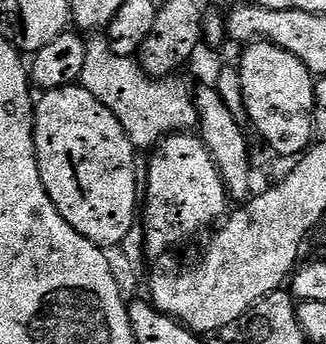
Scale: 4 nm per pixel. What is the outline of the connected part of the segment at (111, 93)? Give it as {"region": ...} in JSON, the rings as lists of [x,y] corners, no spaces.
{"region":[[[93,35],[88,38],[83,59],[83,75],[79,84],[82,89],[91,91],[91,95],[95,95],[95,99],[99,99],[99,103],[103,103],[103,107],[107,107],[111,115],[119,119],[123,131],[138,150],[149,148],[152,150],[161,145],[174,131],[189,131],[197,125],[197,109],[193,106],[193,93],[183,82],[177,80],[181,79],[148,77],[134,58],[115,55],[115,51],[111,51],[108,36]]]}

